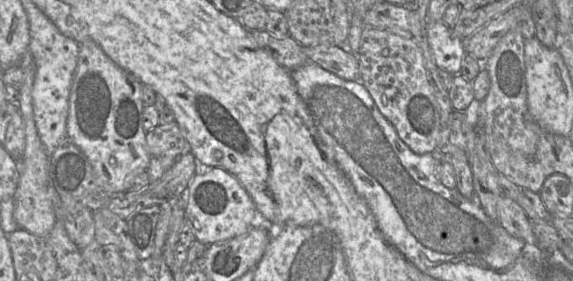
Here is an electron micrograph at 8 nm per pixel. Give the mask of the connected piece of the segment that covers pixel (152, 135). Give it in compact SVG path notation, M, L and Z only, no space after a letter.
M176 121L170 125L158 125L148 131L146 133L146 142L151 157L178 159L182 154L189 151L188 142Z

